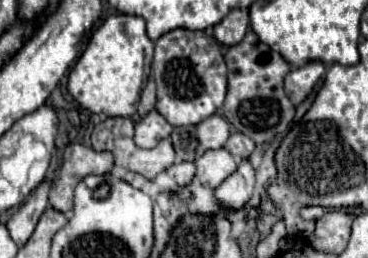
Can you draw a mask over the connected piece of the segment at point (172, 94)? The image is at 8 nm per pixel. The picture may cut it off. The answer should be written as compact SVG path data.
M172 29L156 41L156 53L152 61L152 75L156 81L156 109L168 123L196 125L214 115L226 95L226 63L220 45L214 37L206 37L202 31Z

